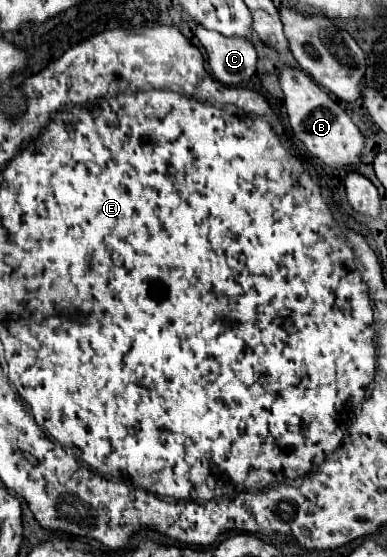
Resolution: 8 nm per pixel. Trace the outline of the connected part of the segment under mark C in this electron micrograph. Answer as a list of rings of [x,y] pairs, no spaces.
[[[197,25],[195,35],[207,51],[213,77],[223,85],[241,85],[255,73],[257,53],[249,39],[225,37],[203,25]]]

